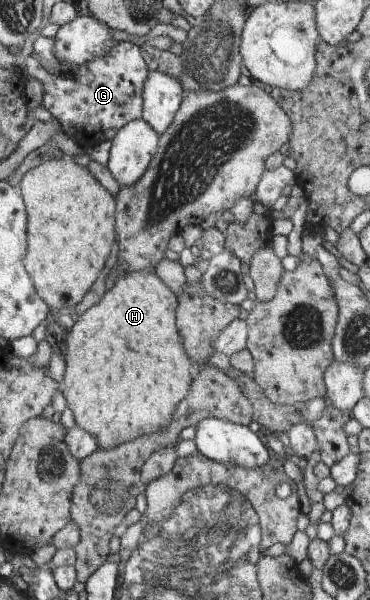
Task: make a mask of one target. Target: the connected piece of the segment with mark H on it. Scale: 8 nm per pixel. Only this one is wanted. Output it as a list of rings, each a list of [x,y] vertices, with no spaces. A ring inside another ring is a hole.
[[[128,272],[122,278],[116,279],[109,284],[106,294],[102,300],[95,306],[92,306],[88,311],[79,316],[75,323],[68,327],[66,343],[66,370],[64,372],[64,384],[62,384],[62,393],[68,403],[69,408],[74,413],[76,425],[81,430],[90,432],[98,438],[98,445],[101,448],[116,448],[123,443],[134,441],[139,437],[158,432],[164,429],[164,426],[169,426],[172,422],[174,410],[178,407],[178,402],[188,394],[190,384],[193,382],[191,375],[191,361],[184,350],[182,336],[180,335],[177,326],[177,295],[168,288],[168,286],[155,274],[155,272]]]

